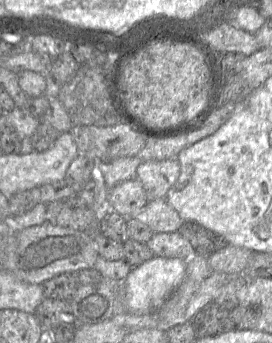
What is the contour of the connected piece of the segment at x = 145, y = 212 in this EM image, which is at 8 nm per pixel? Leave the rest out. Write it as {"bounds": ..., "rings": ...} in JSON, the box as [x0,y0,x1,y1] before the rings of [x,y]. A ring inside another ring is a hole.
{"bounds":[131,199,184,233],"rings":[[[166,199],[149,201],[131,217],[148,225],[155,233],[179,231],[184,221]]]}

